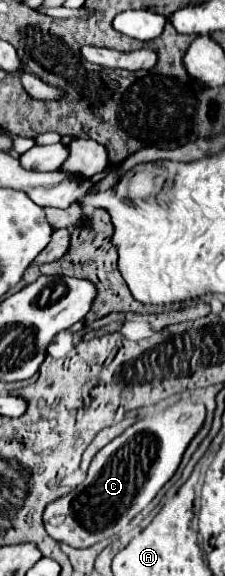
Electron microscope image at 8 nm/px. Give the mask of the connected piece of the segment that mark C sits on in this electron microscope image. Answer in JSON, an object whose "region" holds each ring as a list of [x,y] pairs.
{"region":[[[177,401],[165,411],[143,417],[127,427],[93,457],[81,485],[47,505],[43,523],[49,537],[83,549],[117,535],[173,477],[189,441],[199,431],[203,421],[203,403]]]}

